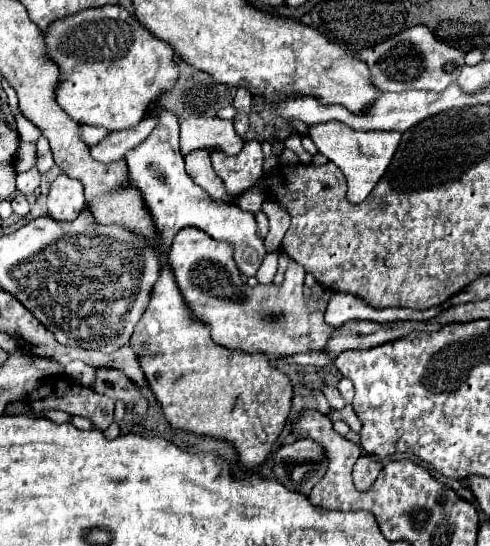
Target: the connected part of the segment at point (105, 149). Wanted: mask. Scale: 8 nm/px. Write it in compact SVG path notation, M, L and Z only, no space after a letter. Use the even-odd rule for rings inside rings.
M150 114L134 128L110 132L98 146L90 148L90 152L92 152L92 156L98 162L118 162L118 160L124 160L126 152L138 148L138 144L142 144L152 134L154 126L158 126L158 116Z

